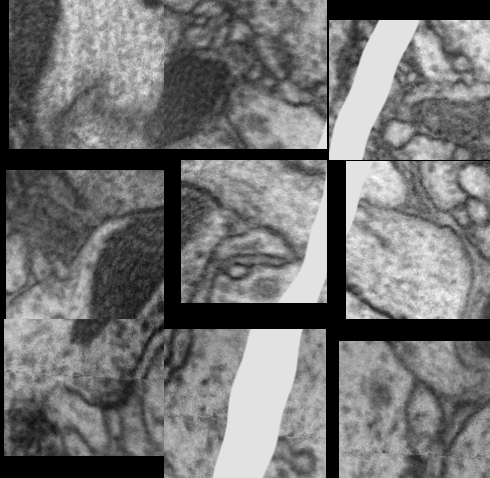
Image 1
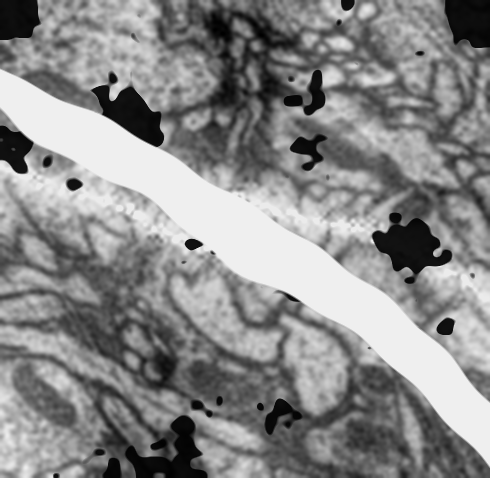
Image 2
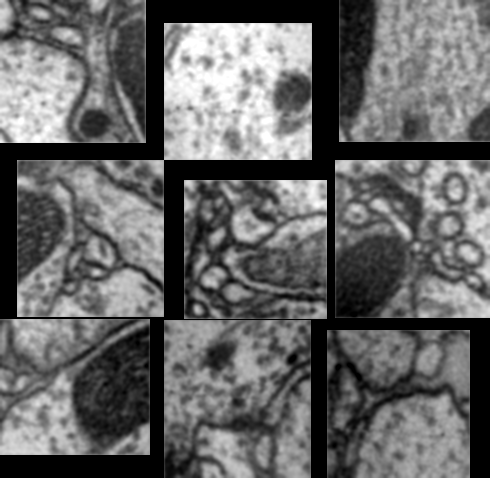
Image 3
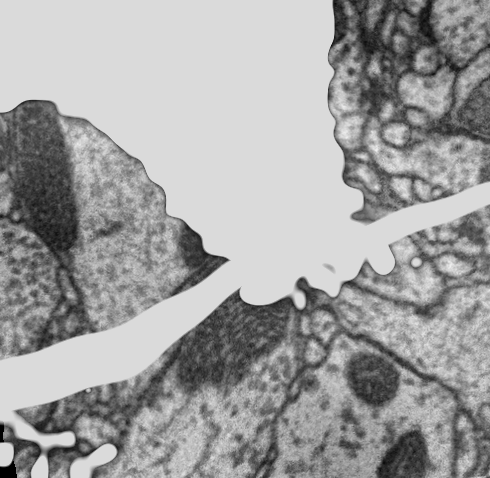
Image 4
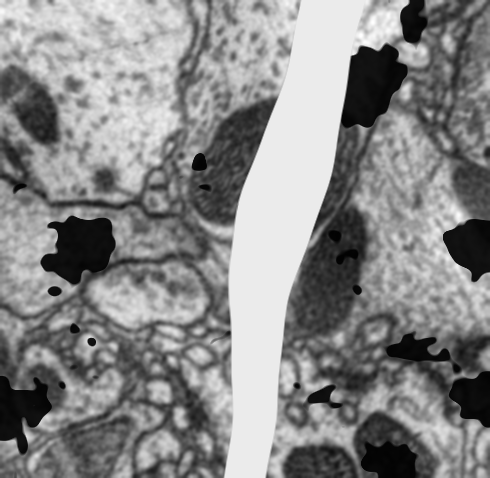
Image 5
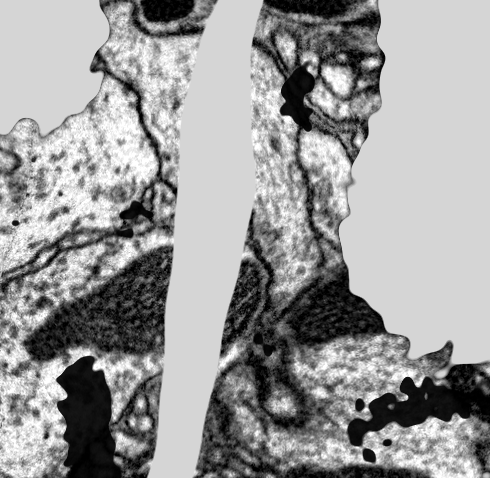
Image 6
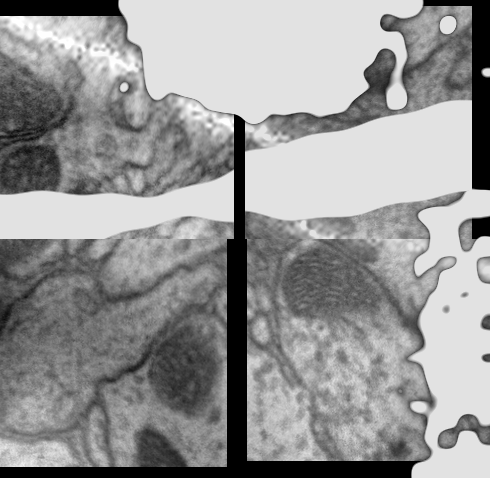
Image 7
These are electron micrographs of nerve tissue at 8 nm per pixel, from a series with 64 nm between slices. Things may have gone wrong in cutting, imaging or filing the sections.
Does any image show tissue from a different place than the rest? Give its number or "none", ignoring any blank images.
2

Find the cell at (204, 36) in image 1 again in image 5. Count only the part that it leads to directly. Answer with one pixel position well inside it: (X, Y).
(375, 331)

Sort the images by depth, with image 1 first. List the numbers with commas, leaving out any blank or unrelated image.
1, 6, 3, 5, 4, 7

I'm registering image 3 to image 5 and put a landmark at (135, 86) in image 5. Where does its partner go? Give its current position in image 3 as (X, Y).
(202, 70)

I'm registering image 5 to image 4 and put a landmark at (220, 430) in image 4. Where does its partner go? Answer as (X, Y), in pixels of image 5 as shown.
(239, 88)

